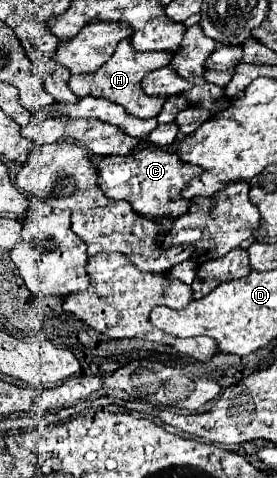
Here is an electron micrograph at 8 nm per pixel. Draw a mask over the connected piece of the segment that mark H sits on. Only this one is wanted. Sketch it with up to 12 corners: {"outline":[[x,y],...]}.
{"outline":[[128,39],[98,71],[72,75],[82,97],[104,97],[150,119],[166,97],[148,97],[140,81],[170,65],[174,53],[132,49]]}

